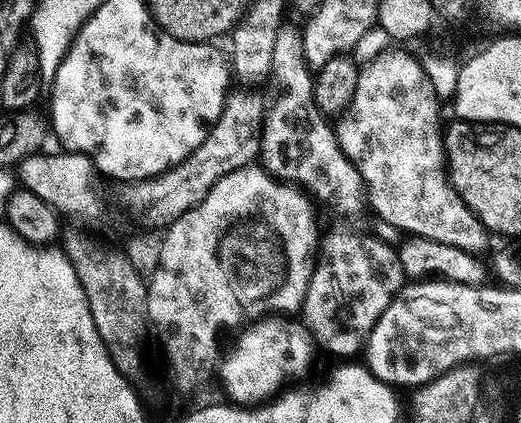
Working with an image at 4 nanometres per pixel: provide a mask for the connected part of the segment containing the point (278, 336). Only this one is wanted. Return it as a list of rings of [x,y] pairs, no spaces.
[[[271,314],[261,320],[247,323],[237,333],[234,345],[225,349],[220,363],[216,368],[216,376],[222,379],[222,388],[231,396],[229,399],[238,406],[262,406],[271,398],[277,397],[287,387],[289,380],[298,380],[310,368],[314,360],[314,340],[310,332],[301,324],[286,314]]]

